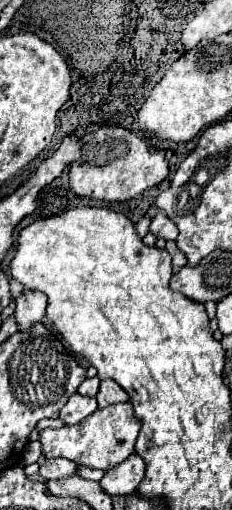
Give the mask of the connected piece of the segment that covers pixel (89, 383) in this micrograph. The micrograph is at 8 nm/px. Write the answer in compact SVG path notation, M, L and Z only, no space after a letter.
M95 376L95 378L87 378L87 380L79 386L77 392L83 394L83 396L95 396L97 390L99 390L99 378Z

